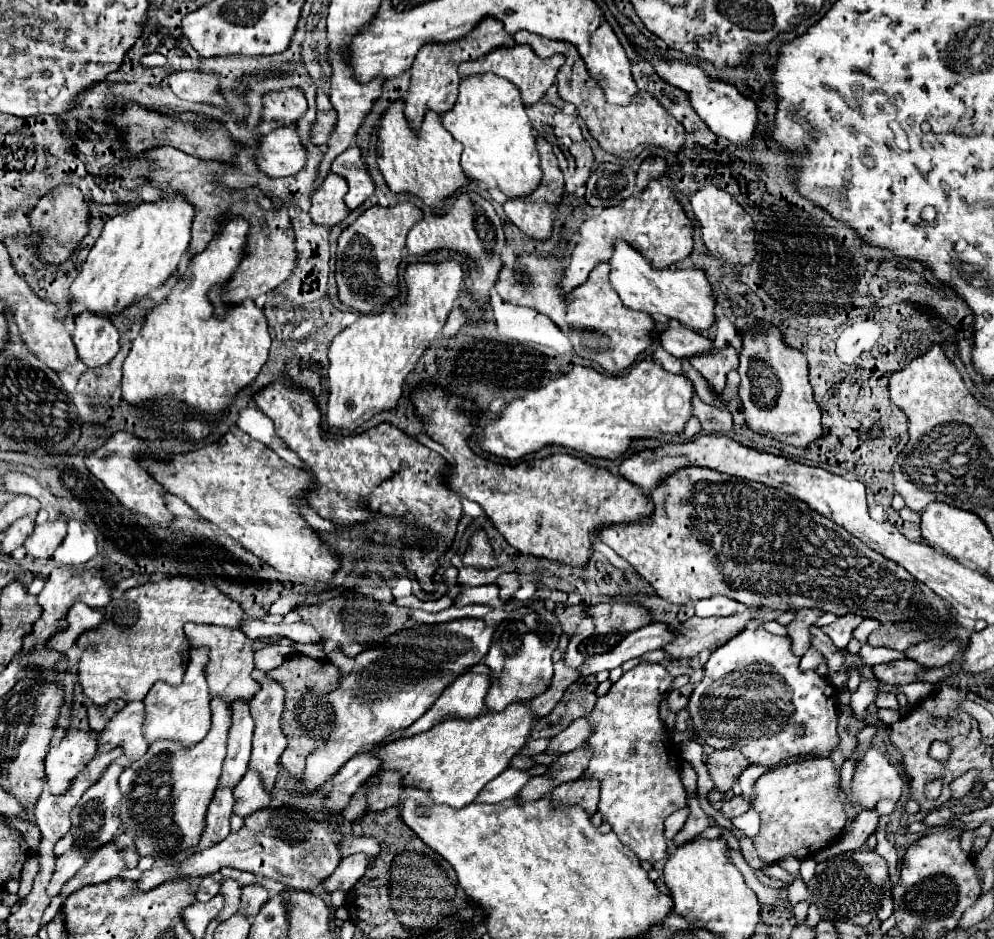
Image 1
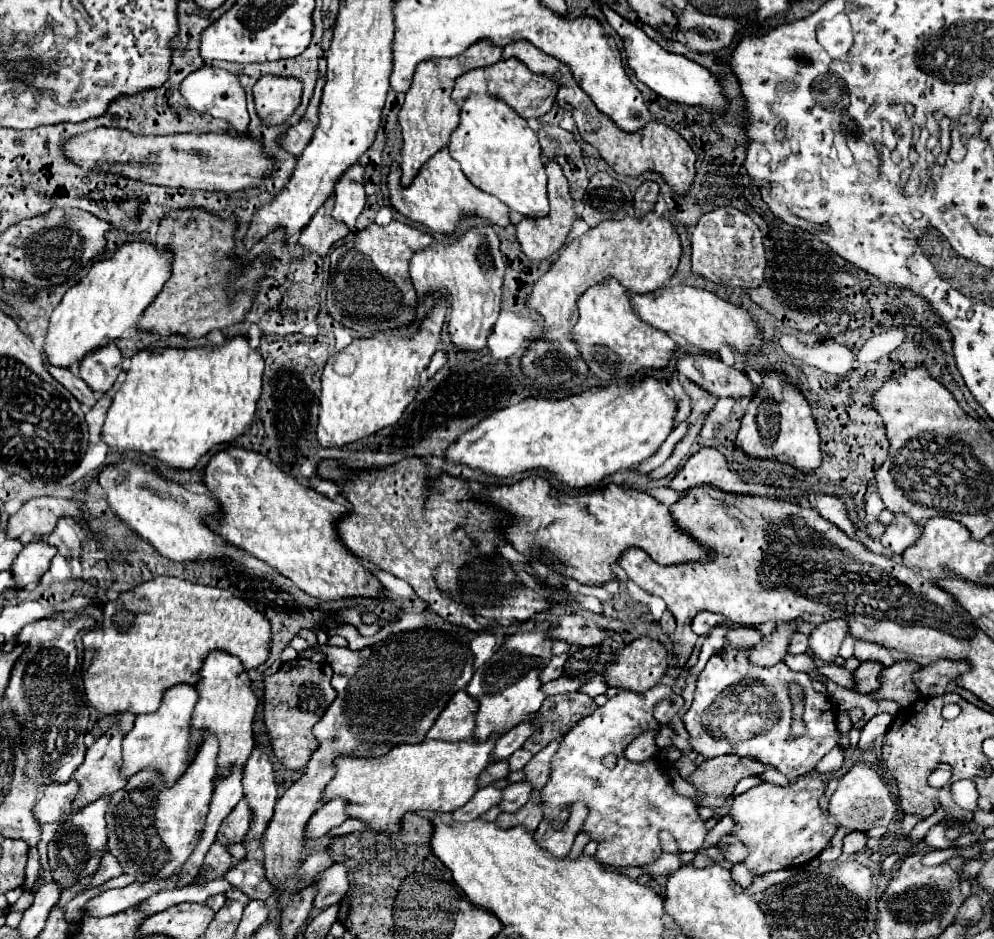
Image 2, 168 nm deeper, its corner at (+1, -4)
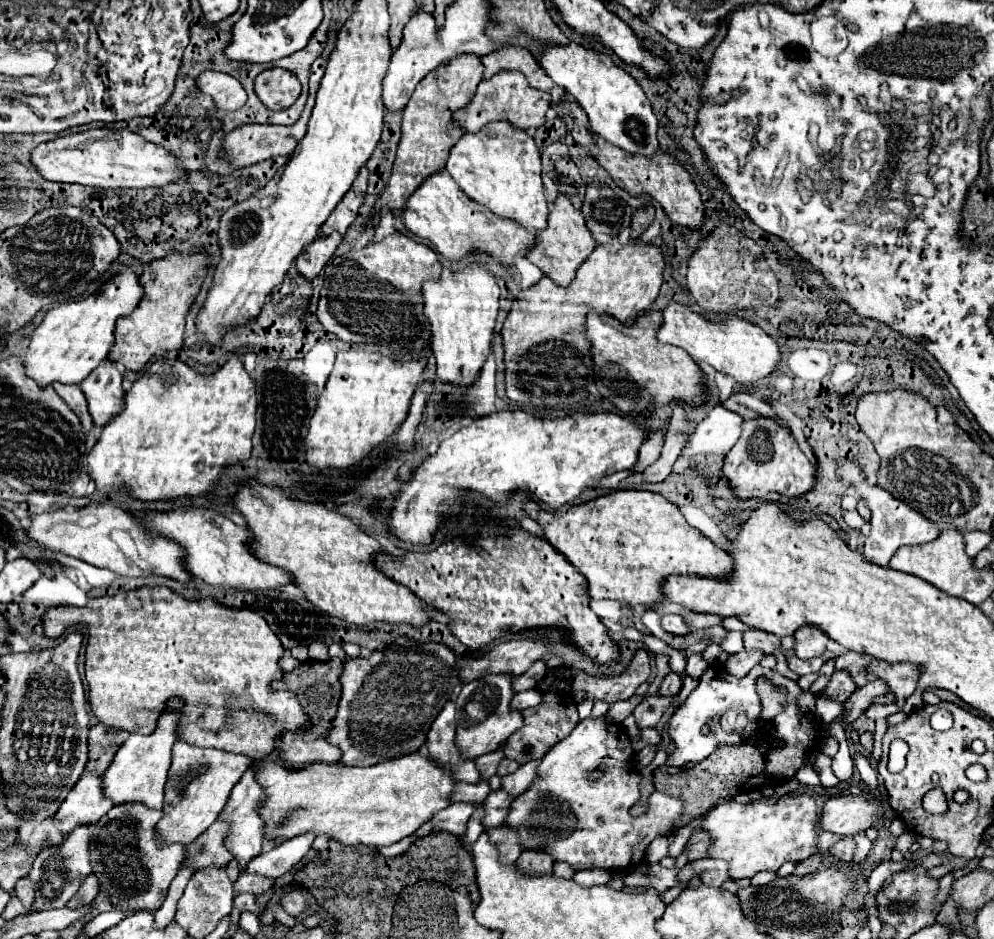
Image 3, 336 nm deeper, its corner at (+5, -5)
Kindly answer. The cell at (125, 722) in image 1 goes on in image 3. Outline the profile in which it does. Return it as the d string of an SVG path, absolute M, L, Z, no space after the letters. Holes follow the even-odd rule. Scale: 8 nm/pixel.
M84 772L62 802L54 822L62 834L70 834L76 826L96 824L112 806L102 792L102 776Z

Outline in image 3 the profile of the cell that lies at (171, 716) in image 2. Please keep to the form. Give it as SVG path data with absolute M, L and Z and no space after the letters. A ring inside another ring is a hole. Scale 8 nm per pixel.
M164 712L158 720L158 728L148 734L130 734L130 738L120 746L116 752L110 768L102 776L104 794L112 800L114 806L124 802L144 802L144 806L162 808L164 798L164 784L170 770L170 750L176 742L176 726L178 726L178 712Z

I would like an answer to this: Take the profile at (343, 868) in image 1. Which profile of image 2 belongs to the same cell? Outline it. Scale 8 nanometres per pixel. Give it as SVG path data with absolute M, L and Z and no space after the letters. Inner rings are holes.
M334 863L316 877L316 883L318 893L314 897L314 907L326 909L330 905L336 905L348 891L348 869L344 869L340 863Z

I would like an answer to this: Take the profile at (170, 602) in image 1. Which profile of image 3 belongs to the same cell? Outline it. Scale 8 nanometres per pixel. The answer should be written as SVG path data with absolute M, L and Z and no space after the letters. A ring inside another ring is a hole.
M162 586L94 598L84 608L56 606L42 614L42 626L48 638L70 626L88 628L86 682L90 686L90 706L106 726L124 728L134 734L152 734L170 698L180 698L186 706L194 708L212 708L220 714L254 710L278 716L266 720L226 718L220 730L218 726L204 726L206 736L184 734L184 728L182 736L178 734L180 740L192 746L220 748L252 760L272 754L276 738L282 732L310 726L310 718L296 694L274 692L270 688L274 680L284 676L278 666L284 648L264 618L252 610L232 610L214 600L184 600ZM136 690L140 692L136 694Z

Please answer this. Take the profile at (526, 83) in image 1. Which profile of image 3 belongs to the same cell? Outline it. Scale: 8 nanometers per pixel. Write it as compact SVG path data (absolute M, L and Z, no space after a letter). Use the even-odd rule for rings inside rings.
M498 72L490 80L478 84L476 96L472 98L472 102L464 110L454 114L454 120L462 126L464 132L472 132L472 134L476 134L488 122L498 122L498 120L504 120L520 130L534 132L536 128L540 128L544 124L544 114L546 114L548 106L550 106L550 96L542 90L528 86L528 80L524 78L524 74Z

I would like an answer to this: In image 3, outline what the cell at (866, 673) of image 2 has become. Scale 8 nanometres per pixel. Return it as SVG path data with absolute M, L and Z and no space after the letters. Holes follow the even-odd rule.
M834 672L830 676L830 682L826 684L826 688L820 692L820 696L826 696L834 702L846 702L848 694L852 694L856 690L856 684L852 682L848 672Z

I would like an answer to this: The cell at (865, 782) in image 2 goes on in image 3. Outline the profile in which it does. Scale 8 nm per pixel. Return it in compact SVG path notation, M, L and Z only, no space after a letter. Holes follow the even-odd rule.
M842 794L838 798L830 798L824 804L820 828L840 836L854 836L856 832L872 828L880 812L882 806L874 798Z

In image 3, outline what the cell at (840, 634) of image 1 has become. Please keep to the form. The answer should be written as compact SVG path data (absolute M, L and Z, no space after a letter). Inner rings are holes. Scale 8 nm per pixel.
M804 626L800 628L796 634L794 634L794 650L796 650L796 656L798 658L814 658L814 656L820 656L824 650L826 650L826 644L830 642L830 638L814 628L814 626Z

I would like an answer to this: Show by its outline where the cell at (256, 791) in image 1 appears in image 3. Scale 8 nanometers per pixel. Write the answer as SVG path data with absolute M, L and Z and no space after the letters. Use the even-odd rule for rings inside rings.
M214 822L204 834L186 846L184 858L192 854L192 858L196 858L196 870L204 870L204 866L226 866L232 860L232 854L224 846L226 832L226 822Z

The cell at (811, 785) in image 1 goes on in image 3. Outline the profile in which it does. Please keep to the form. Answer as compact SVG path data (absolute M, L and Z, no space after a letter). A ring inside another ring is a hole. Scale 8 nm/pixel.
M782 796L774 804L762 798L746 806L736 800L724 800L702 818L700 828L712 838L708 858L728 862L730 878L752 878L762 870L776 872L784 862L800 862L812 856L818 818L818 806L812 796Z

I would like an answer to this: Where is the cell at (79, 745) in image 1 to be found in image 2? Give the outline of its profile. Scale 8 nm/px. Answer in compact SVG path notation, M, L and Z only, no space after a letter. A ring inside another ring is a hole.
M70 777L70 781L66 783L62 781L48 783L48 787L44 789L44 797L40 797L40 801L34 807L34 813L40 825L52 823L52 821L64 821L66 819L64 813L70 813L72 801L78 789L80 789L80 783L74 777Z

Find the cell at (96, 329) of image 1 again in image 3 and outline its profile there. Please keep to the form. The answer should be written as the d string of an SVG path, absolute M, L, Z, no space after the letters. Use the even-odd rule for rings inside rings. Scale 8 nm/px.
M104 360L96 370L92 370L92 374L88 374L88 378L84 378L80 388L88 400L88 410L94 426L102 428L122 412L124 388L122 376L114 362Z

